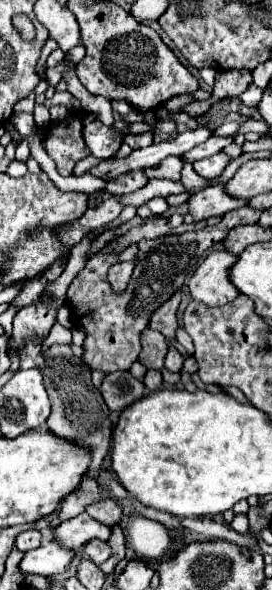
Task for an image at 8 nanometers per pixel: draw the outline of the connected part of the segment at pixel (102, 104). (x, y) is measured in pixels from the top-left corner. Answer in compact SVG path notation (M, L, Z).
M68 67L64 71L64 77L68 79L68 91L82 103L82 109L86 113L94 113L104 125L112 126L114 123L114 111L112 111L112 105L108 99L102 99L98 95L90 95L82 83L78 81L76 73L74 73L74 67Z

